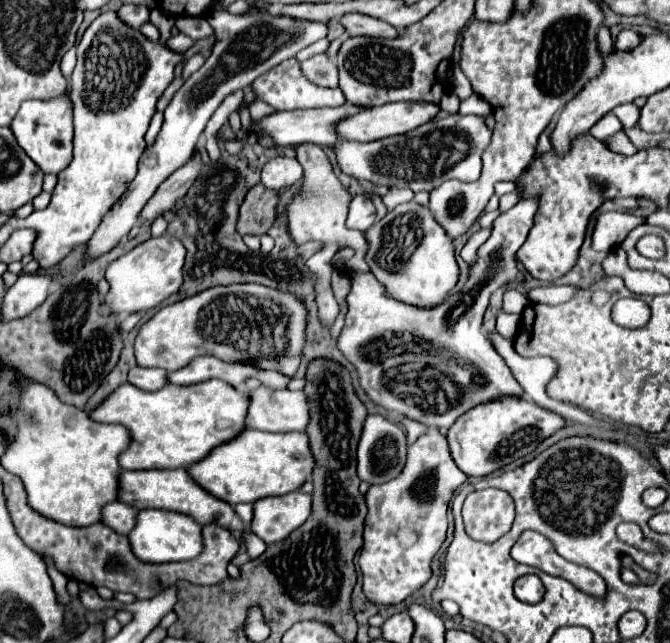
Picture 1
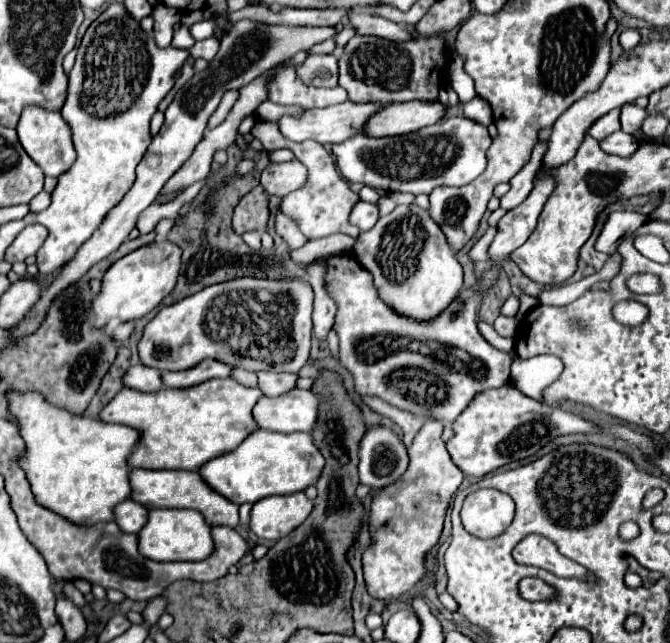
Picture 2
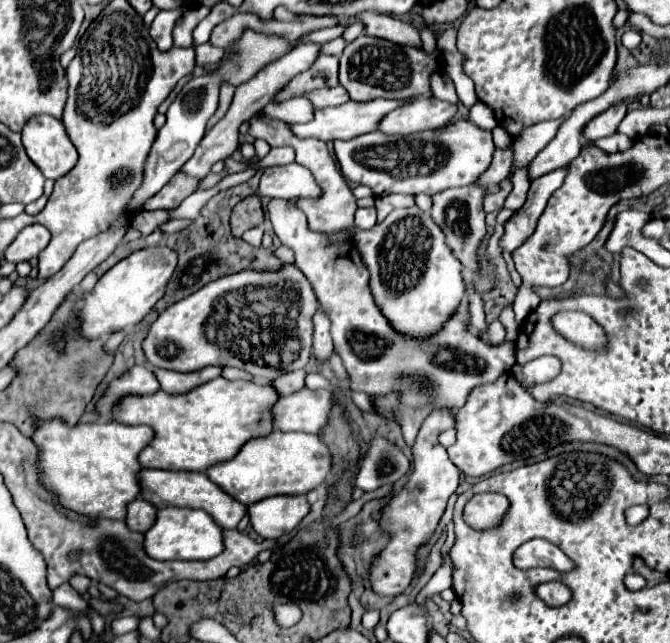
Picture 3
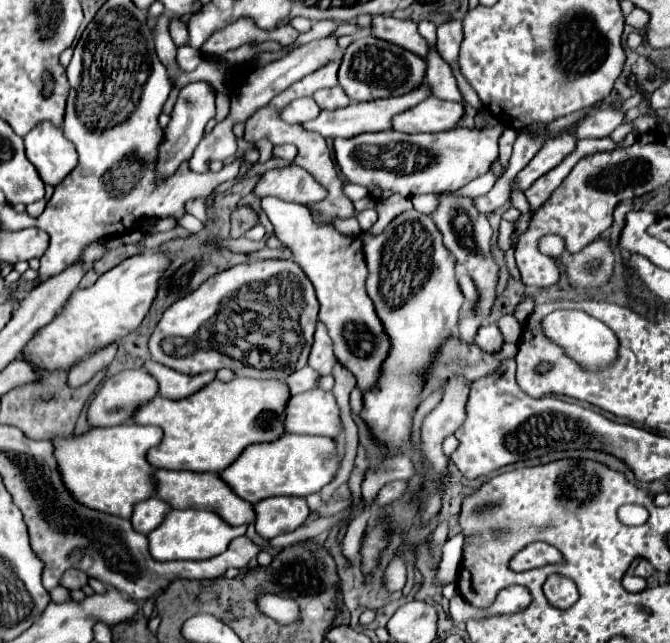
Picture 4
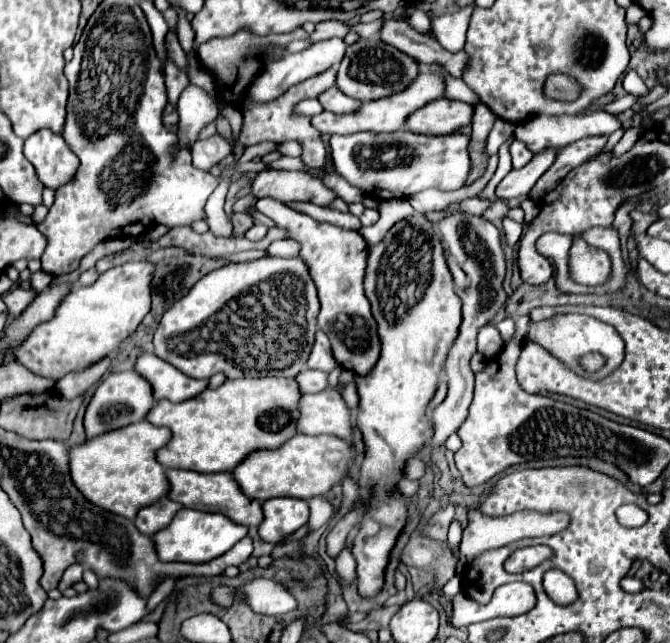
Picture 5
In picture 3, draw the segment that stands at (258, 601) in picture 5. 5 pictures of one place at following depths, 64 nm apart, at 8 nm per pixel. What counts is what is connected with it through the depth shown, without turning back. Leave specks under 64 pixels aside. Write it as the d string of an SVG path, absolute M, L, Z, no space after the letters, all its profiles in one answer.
M276 604L274 612L276 612L276 620L282 626L294 626L300 620L300 610L292 604Z

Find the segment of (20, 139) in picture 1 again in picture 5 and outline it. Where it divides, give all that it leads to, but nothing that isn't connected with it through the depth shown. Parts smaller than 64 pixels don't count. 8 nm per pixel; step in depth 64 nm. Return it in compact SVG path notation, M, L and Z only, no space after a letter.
M42 128L24 140L24 156L36 168L42 184L52 190L66 184L78 168L78 158L68 150L64 138L52 134L48 128Z

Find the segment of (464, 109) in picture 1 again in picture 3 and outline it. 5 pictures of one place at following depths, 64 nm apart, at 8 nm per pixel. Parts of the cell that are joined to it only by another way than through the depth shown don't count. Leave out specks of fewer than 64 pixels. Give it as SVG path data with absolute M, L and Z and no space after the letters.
M480 100L474 106L470 106L470 120L484 130L492 130L494 126L498 126L498 122L492 116L492 110Z

